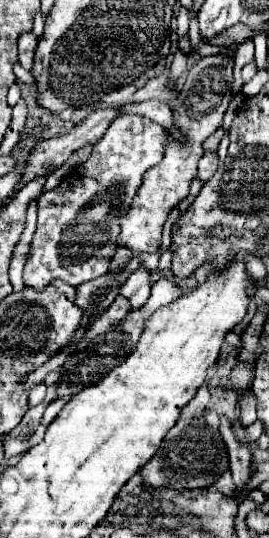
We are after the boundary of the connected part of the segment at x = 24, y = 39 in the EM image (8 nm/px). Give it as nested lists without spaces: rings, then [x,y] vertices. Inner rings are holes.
[[[32,31],[22,33],[22,37],[18,37],[18,61],[24,69],[32,67],[36,45],[38,45],[38,37]]]

